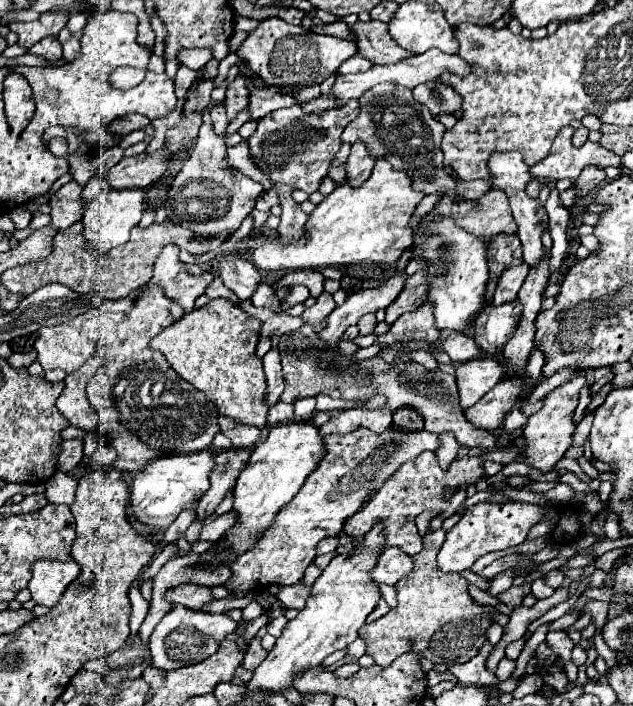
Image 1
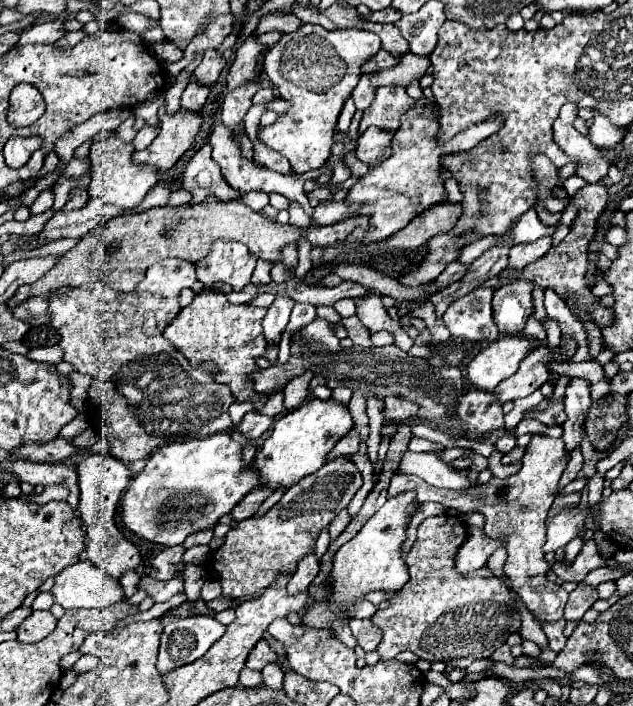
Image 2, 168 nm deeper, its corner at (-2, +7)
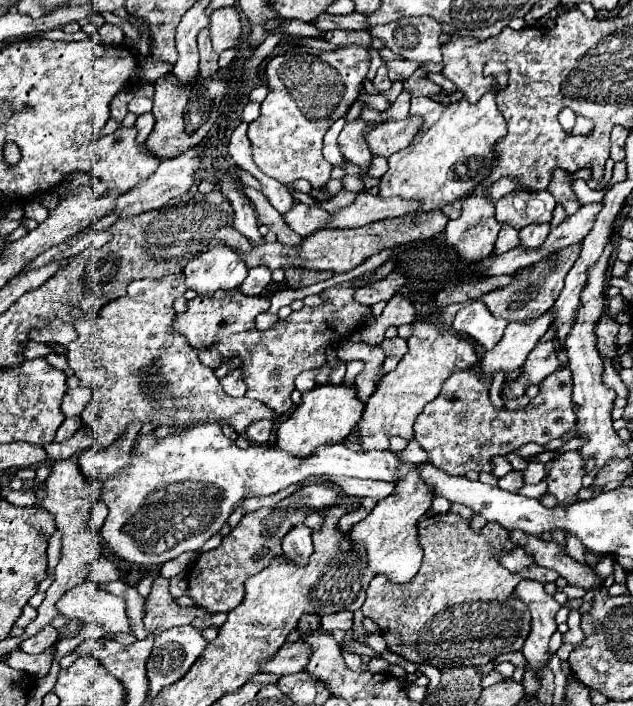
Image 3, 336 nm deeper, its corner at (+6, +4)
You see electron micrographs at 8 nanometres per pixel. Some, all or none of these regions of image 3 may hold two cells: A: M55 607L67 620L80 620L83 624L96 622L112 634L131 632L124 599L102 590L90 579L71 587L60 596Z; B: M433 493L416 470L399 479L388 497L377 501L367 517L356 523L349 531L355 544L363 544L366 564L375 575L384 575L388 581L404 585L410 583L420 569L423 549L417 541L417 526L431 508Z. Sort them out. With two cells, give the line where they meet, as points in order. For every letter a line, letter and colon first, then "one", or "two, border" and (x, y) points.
A: one
B: one

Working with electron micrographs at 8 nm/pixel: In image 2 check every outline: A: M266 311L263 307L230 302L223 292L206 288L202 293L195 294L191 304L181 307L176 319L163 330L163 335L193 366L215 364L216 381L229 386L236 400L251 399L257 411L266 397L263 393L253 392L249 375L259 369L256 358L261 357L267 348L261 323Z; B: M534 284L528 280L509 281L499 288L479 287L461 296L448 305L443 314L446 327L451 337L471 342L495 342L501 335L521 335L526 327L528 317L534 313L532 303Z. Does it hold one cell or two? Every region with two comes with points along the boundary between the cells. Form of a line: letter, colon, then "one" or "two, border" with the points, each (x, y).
A: one
B: two, border (493, 289), (490, 300), (492, 316), (501, 334)

